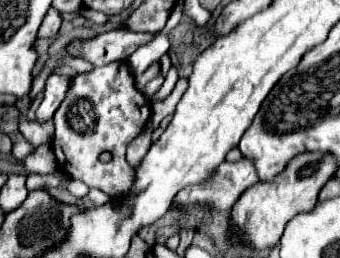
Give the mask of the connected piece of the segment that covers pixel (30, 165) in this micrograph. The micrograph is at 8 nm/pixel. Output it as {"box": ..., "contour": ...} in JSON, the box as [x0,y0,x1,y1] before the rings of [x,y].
{"box":[23,143,59,173],"contour":[[[43,143],[43,145],[35,147],[23,159],[23,167],[29,173],[53,173],[53,171],[59,171],[57,163],[55,163],[55,155],[51,153],[51,145],[49,143]]]}

